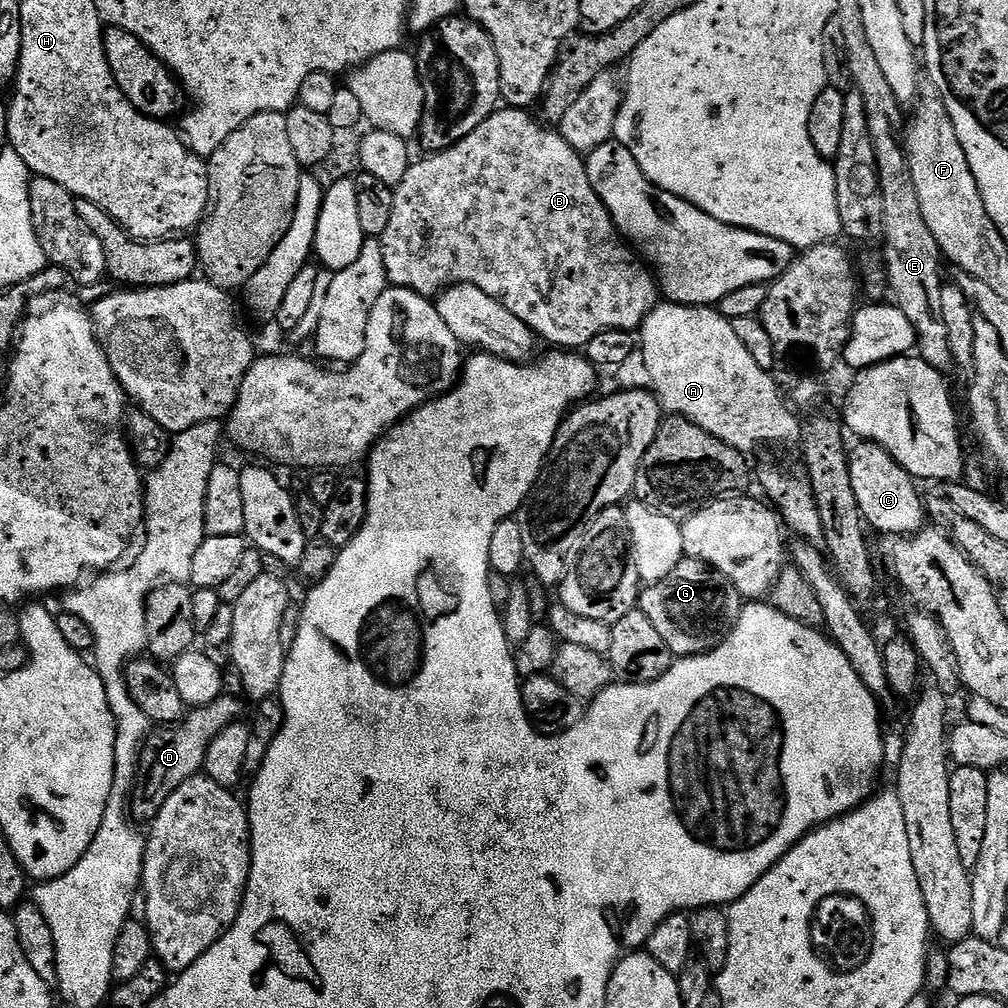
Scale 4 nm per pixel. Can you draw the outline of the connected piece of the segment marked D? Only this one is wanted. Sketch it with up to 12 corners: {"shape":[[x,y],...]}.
{"shape":[[221,694],[144,741],[135,799],[158,809],[201,775],[245,701]]}

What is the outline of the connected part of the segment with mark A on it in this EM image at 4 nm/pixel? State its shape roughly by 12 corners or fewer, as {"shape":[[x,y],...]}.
{"shape":[[712,306],[638,329],[668,414],[752,454],[801,421]]}

